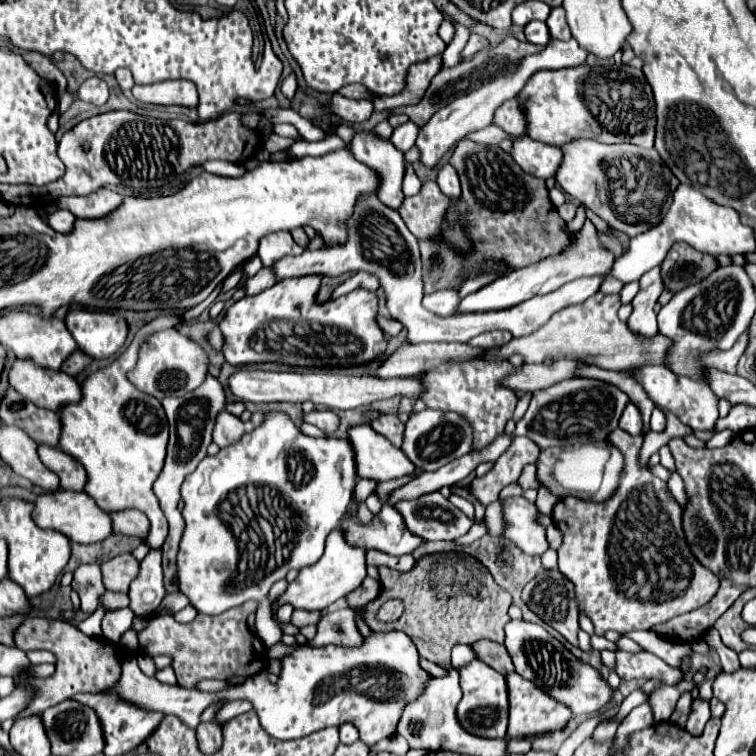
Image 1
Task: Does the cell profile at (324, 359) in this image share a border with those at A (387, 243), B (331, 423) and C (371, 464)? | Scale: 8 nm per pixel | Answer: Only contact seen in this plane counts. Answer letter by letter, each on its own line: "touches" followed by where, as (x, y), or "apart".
A: touches (300, 275)
B: apart
C: apart

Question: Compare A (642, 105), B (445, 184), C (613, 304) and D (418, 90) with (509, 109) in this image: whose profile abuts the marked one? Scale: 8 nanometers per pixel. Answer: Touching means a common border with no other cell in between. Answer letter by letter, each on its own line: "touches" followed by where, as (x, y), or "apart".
A: touches (523, 112)
B: apart
C: apart
D: apart

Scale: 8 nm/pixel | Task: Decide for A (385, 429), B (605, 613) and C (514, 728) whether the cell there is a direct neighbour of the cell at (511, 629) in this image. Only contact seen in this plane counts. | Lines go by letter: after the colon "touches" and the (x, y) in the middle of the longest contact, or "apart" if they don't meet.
A: apart
B: apart
C: touches (544, 691)

